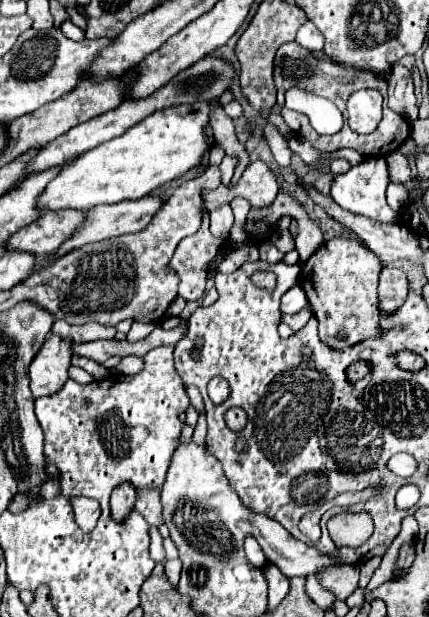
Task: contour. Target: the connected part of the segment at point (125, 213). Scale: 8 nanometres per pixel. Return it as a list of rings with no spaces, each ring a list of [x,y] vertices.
[[[149,194],[145,198],[139,198],[137,202],[117,202],[113,206],[95,206],[93,210],[87,212],[87,220],[83,224],[81,230],[75,232],[73,238],[69,238],[55,254],[51,256],[63,256],[67,252],[71,252],[73,248],[79,248],[87,242],[97,242],[97,240],[105,240],[105,238],[113,238],[113,236],[121,236],[121,234],[131,234],[131,232],[139,232],[145,230],[145,226],[149,226],[149,222],[153,220],[153,214],[157,214],[157,210],[163,206],[163,198]]]

